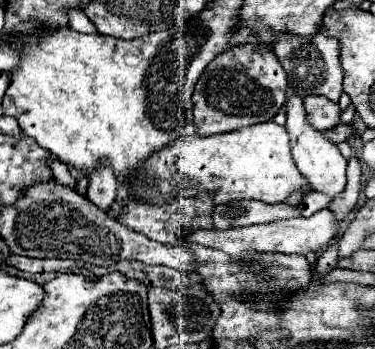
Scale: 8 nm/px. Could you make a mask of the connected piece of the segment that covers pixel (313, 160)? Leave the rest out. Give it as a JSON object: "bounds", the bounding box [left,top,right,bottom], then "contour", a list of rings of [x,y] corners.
{"bounds":[286,95,346,197],"contour":[[[296,95],[288,97],[286,109],[288,109],[286,131],[290,135],[290,149],[292,149],[292,157],[294,157],[298,171],[306,177],[306,181],[310,181],[312,191],[324,193],[328,197],[336,197],[346,187],[346,159],[340,155],[340,151],[334,143],[330,143],[326,137],[322,137],[320,131],[312,129],[308,125],[306,111],[304,111],[300,97],[296,97]]]}

